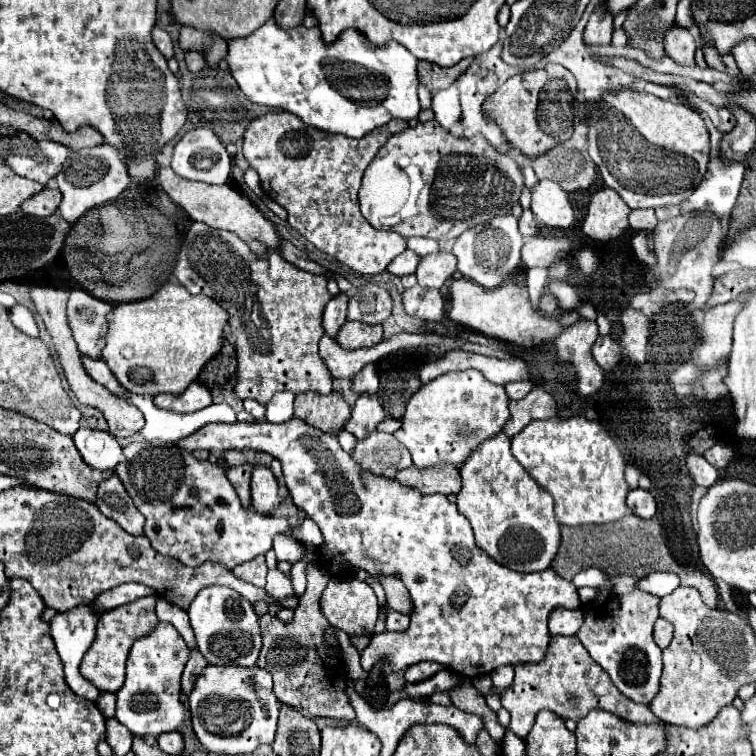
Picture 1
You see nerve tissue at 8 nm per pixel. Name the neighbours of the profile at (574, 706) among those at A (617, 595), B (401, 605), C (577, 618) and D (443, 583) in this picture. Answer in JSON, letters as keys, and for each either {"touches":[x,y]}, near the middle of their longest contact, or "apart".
{"A":{"touches":[607,674]},"B":"apart","C":{"touches":[563,635]},"D":{"touches":[536,661]}}

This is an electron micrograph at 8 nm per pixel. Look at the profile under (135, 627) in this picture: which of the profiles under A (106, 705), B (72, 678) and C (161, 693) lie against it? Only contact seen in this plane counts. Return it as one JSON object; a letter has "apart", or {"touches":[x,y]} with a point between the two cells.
{"A":{"touches":[108,691]},"B":{"touches":[83,658]},"C":{"touches":[129,652]}}

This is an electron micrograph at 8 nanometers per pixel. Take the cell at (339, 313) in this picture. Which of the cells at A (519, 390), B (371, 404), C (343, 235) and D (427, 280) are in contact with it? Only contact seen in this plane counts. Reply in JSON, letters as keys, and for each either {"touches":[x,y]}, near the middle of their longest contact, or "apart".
{"A":"apart","B":"apart","C":"apart","D":"apart"}

